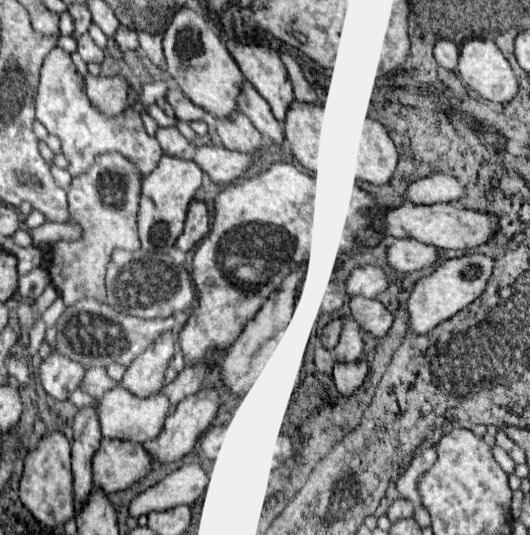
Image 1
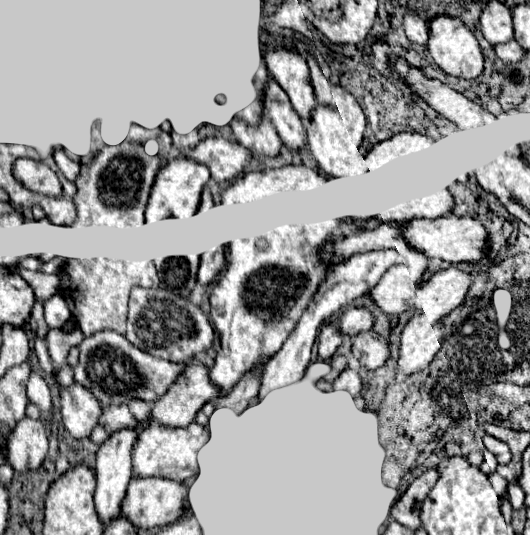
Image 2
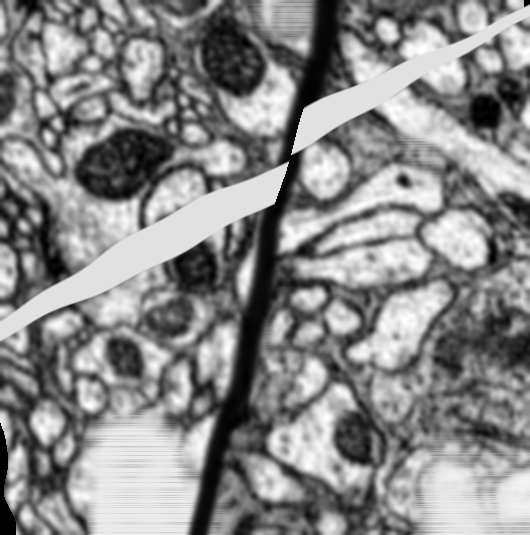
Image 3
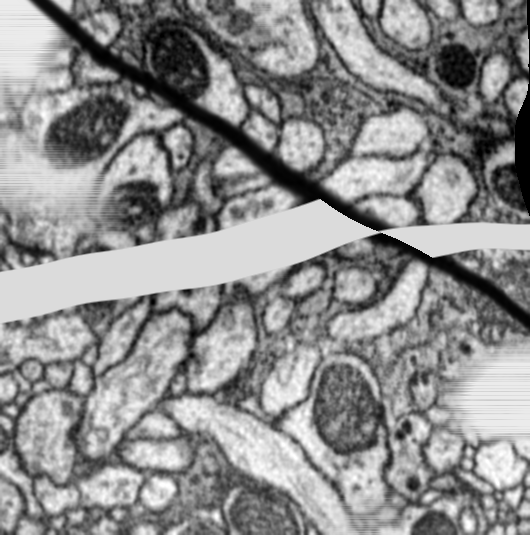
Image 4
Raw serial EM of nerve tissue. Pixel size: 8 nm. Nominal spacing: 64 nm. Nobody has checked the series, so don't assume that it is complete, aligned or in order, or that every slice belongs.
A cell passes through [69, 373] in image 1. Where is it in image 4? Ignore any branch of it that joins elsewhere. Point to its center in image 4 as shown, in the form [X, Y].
[32, 370]

